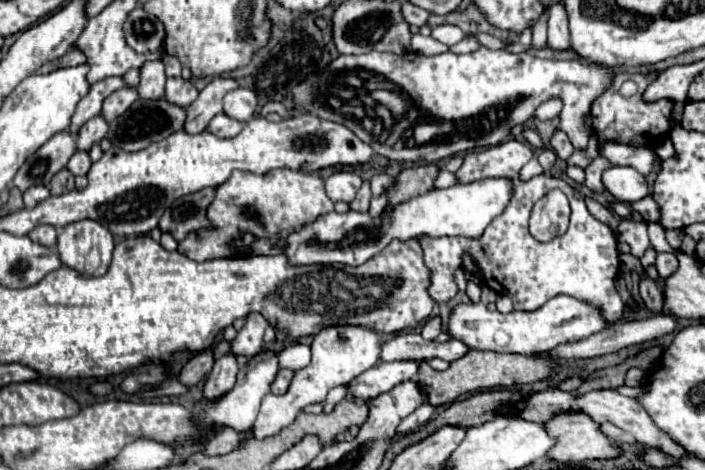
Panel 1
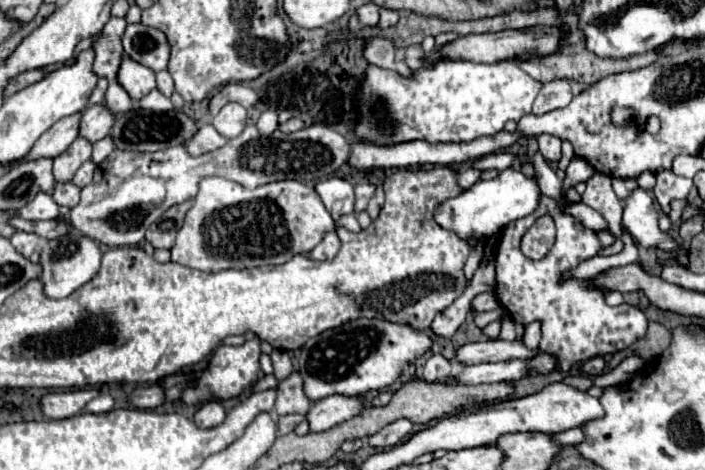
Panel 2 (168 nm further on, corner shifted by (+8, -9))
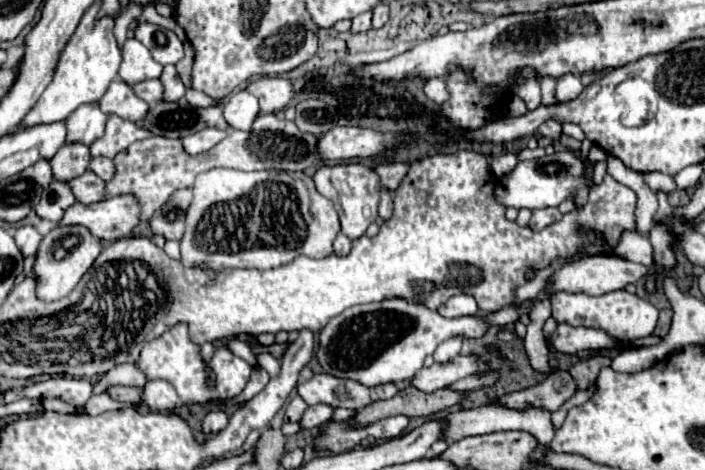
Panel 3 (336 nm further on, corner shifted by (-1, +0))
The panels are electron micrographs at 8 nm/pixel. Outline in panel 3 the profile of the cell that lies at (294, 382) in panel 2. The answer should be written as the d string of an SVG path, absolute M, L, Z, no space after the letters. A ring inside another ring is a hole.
M316 374L312 380L298 384L298 394L306 404L328 404L362 410L372 398L372 390L356 380L342 380L330 374Z

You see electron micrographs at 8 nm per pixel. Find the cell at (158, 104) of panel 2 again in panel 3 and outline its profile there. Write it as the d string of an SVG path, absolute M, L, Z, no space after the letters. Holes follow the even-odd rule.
M144 80L144 82L138 82L138 84L132 84L132 90L138 98L142 98L148 104L160 102L160 96L162 96L160 80Z

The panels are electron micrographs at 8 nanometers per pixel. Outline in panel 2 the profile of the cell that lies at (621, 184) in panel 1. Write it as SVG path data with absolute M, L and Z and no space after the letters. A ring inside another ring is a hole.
M641 187L633 189L631 195L623 199L623 225L627 227L627 231L635 237L639 245L661 247L665 251L673 251L679 263L687 267L687 253L667 233L659 231L653 199Z

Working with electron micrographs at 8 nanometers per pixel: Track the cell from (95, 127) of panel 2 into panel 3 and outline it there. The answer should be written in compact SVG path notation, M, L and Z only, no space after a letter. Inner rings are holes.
M82 104L80 108L76 108L68 120L64 120L66 124L66 142L68 144L86 144L90 146L94 140L98 140L104 134L104 126L106 126L106 114L100 112L98 104Z

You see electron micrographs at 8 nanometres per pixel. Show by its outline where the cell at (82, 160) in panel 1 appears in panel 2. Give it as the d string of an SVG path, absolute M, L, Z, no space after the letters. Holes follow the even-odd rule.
M93 161L83 163L83 165L77 169L77 173L73 175L71 183L75 183L77 187L85 187L85 185L89 185L89 183L91 183L91 177L93 177L93 171L95 171L95 163L93 163Z

